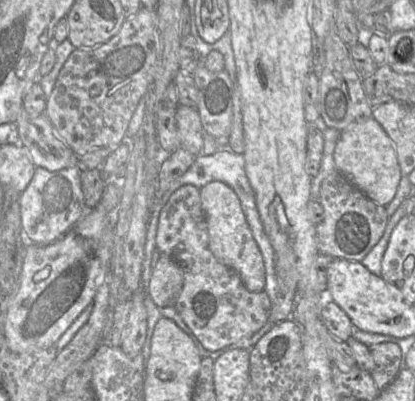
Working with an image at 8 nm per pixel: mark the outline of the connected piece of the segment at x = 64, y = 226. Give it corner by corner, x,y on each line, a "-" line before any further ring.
36,167
31,182
20,194
23,234
27,241
39,246
49,245
60,239
91,210
84,200
81,171
77,167
59,171

